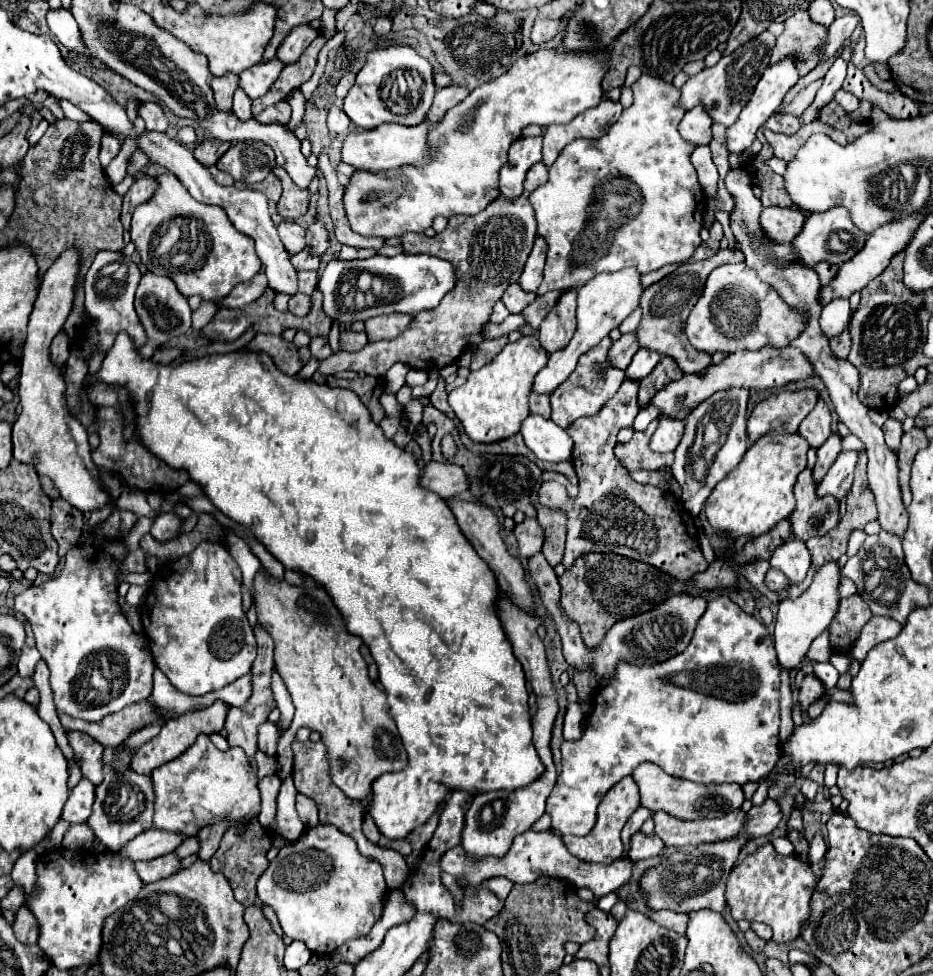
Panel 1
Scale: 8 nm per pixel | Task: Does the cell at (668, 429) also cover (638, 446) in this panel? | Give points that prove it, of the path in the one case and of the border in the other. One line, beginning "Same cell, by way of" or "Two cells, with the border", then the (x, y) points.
Two cells, with the border (658, 419), (658, 427), (656, 428), (656, 431), (652, 434), (652, 439), (649, 443), (650, 450), (652, 450), (652, 452), (659, 453), (673, 453)

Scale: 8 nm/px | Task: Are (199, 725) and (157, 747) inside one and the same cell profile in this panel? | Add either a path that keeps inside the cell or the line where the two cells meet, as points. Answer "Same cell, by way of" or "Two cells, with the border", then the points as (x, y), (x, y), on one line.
Same cell, by way of (196, 722)

